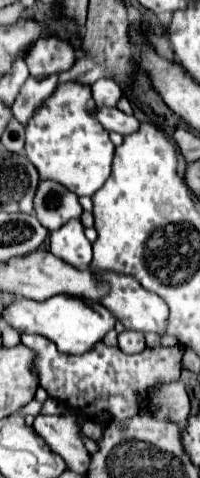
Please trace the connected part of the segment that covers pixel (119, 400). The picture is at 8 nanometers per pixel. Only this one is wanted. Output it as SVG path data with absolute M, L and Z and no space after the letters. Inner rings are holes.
M23 334L21 342L37 354L31 370L37 374L39 386L45 388L51 398L67 402L71 410L75 410L75 414L81 418L97 420L99 416L109 414L111 422L115 422L121 430L125 428L125 422L129 418L143 414L141 408L143 402L149 398L149 390L165 382L175 382L181 374L181 344L171 348L163 348L161 344L157 344L153 348L147 346L143 352L137 354L125 354L119 350L119 346L97 342L93 350L87 350L81 356L73 356L61 354L57 346L53 346L53 342L35 334Z

